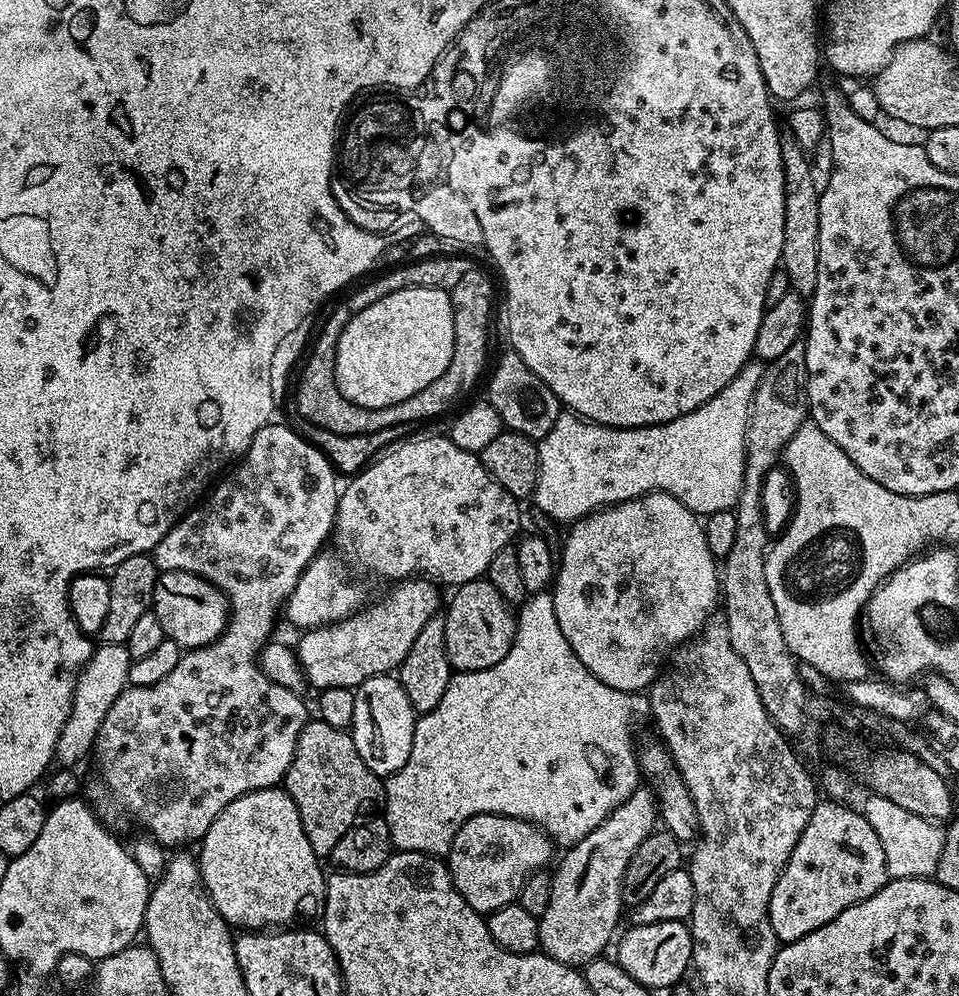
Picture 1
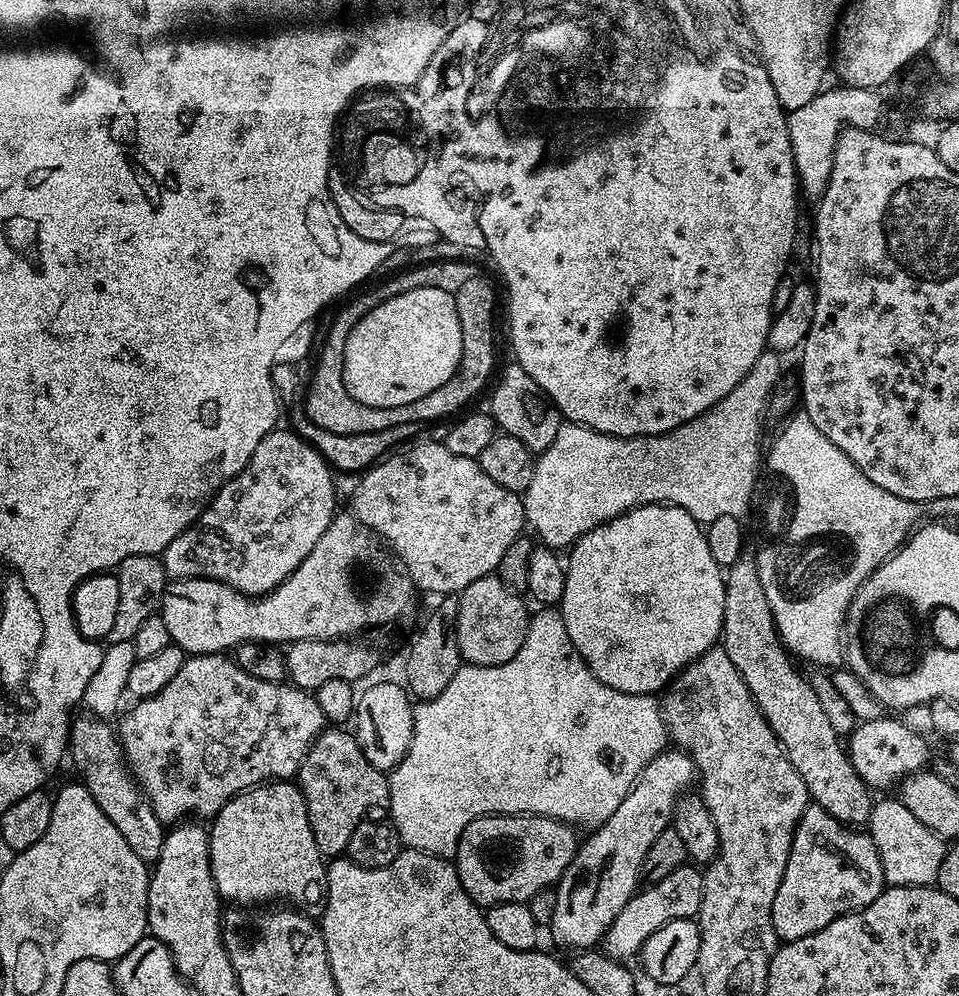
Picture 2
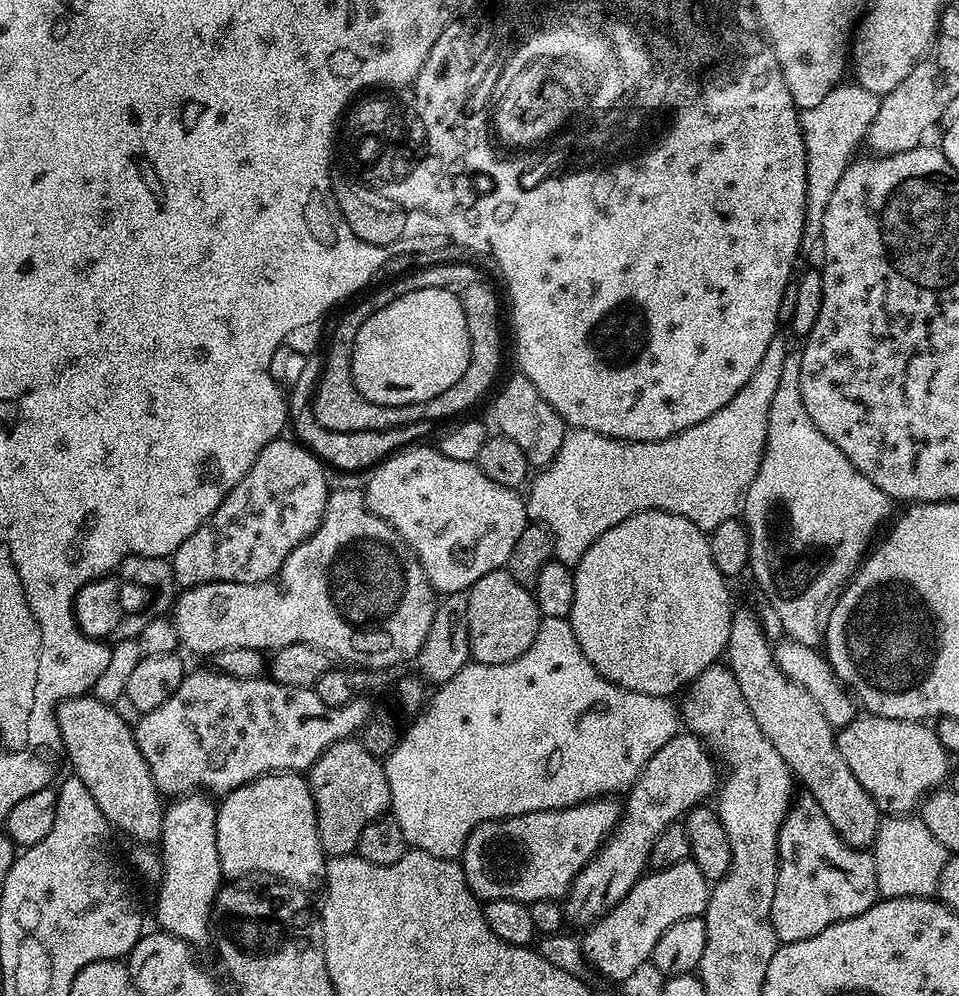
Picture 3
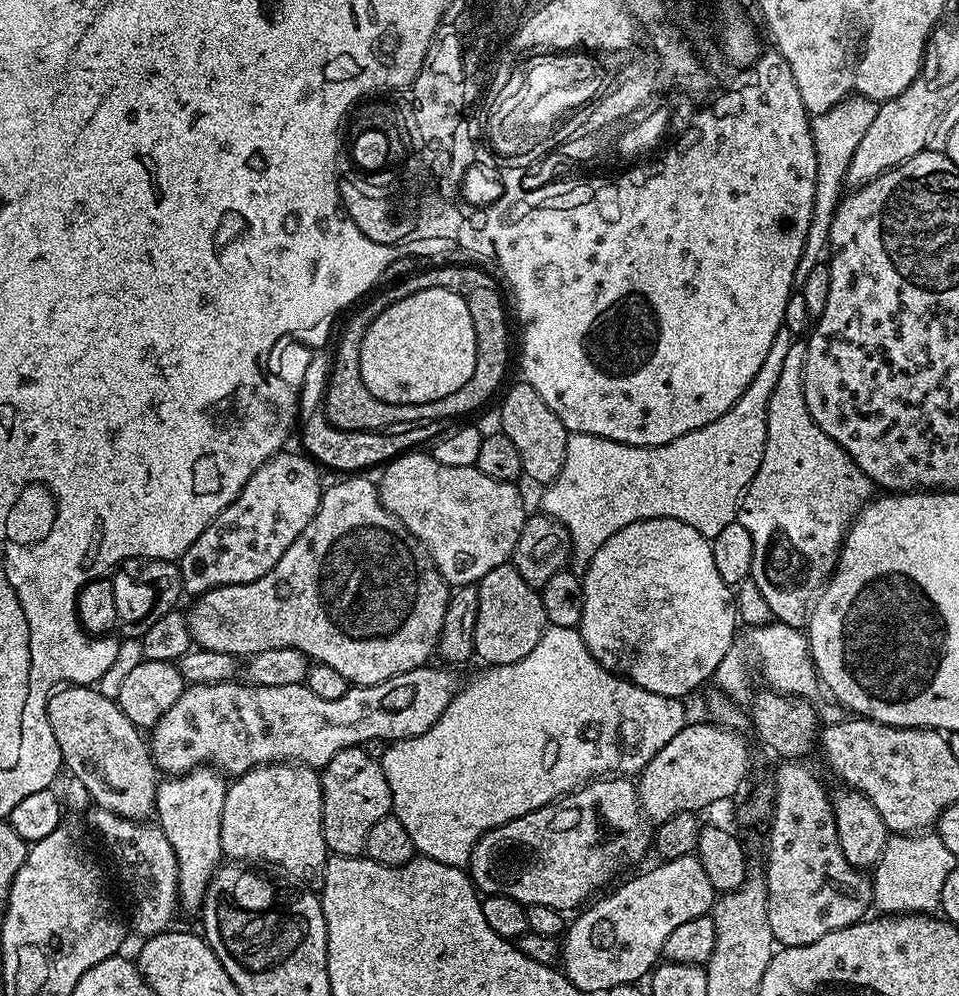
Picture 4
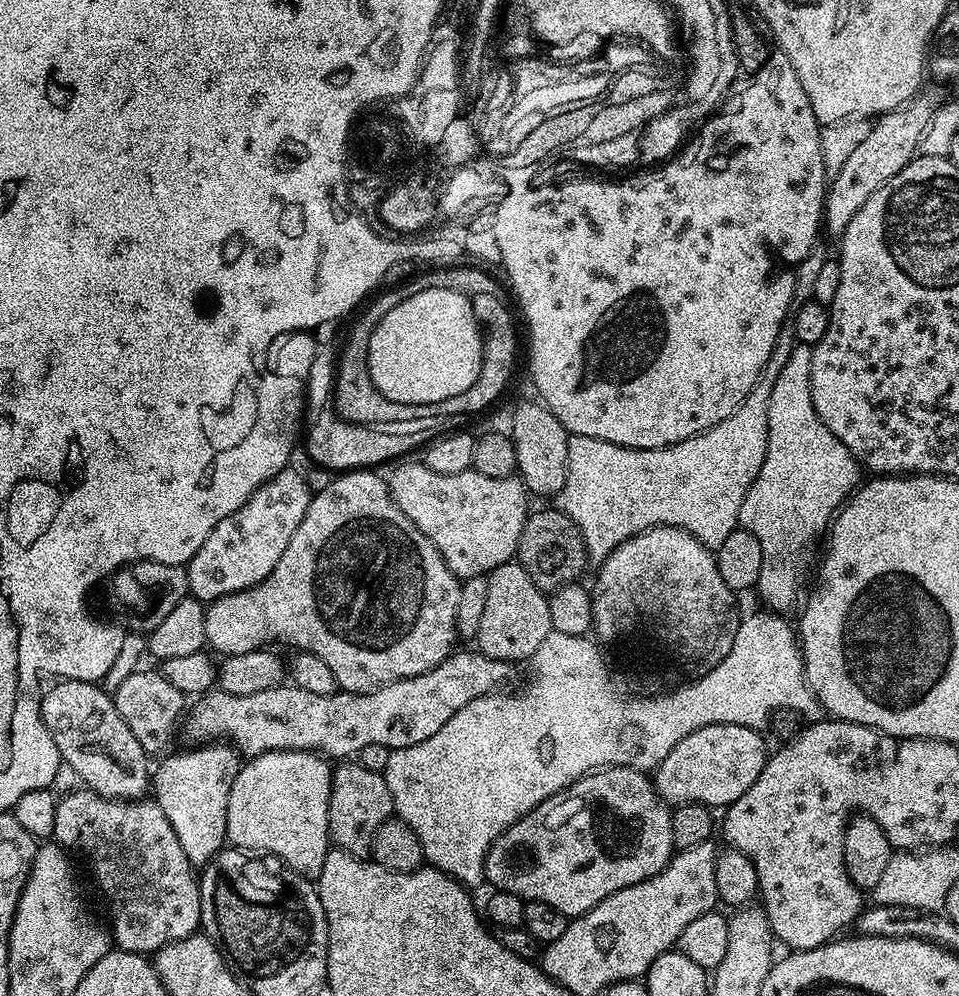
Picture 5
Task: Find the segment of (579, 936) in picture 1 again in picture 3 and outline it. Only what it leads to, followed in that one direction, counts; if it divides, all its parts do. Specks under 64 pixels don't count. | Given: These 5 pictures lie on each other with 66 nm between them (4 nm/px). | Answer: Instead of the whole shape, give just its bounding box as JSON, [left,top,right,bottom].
[562,734,718,926]

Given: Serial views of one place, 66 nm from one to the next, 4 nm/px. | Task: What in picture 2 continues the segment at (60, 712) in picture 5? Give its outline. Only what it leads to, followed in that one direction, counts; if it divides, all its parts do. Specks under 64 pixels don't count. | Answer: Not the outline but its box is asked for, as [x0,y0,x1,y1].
[70,714,165,862]

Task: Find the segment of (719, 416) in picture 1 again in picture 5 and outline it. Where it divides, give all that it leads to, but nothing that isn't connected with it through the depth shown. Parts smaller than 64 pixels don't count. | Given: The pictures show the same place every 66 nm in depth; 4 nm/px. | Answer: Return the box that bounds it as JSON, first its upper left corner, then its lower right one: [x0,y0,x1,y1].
[556,326,798,568]

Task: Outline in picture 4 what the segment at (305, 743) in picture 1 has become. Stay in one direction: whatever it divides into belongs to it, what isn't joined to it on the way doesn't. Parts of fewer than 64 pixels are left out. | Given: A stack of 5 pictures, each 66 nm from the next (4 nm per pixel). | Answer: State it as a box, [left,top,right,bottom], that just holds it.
[320,747,392,856]

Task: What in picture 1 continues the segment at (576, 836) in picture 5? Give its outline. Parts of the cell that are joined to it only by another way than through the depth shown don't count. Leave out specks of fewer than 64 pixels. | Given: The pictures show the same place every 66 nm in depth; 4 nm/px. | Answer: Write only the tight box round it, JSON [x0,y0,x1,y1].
[446,812,553,914]

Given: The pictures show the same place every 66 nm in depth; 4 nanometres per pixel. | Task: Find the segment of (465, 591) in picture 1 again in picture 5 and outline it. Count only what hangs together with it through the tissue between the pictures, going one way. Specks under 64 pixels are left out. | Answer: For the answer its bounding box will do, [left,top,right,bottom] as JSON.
[474,562,553,661]

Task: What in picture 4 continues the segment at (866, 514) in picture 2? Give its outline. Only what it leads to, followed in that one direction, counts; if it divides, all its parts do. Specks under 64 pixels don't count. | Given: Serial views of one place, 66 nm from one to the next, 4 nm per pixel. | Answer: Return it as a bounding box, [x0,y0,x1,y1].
[738,338,874,629]

